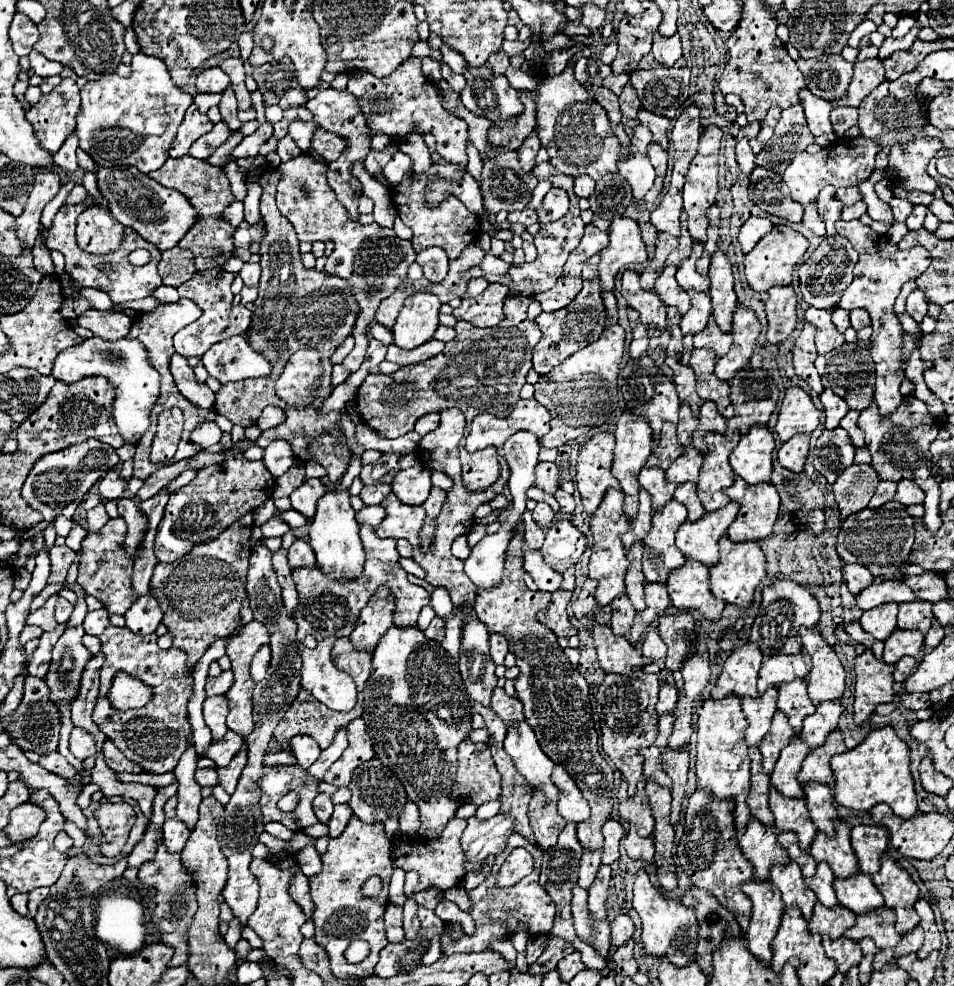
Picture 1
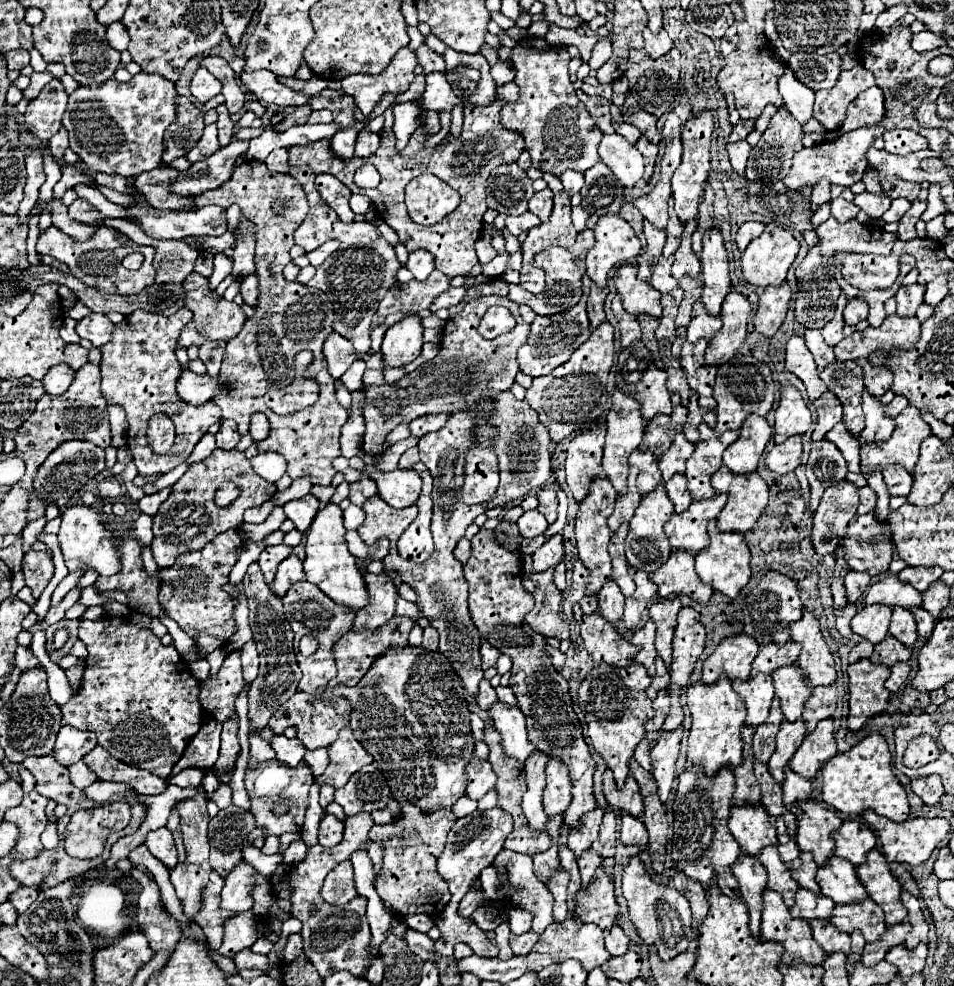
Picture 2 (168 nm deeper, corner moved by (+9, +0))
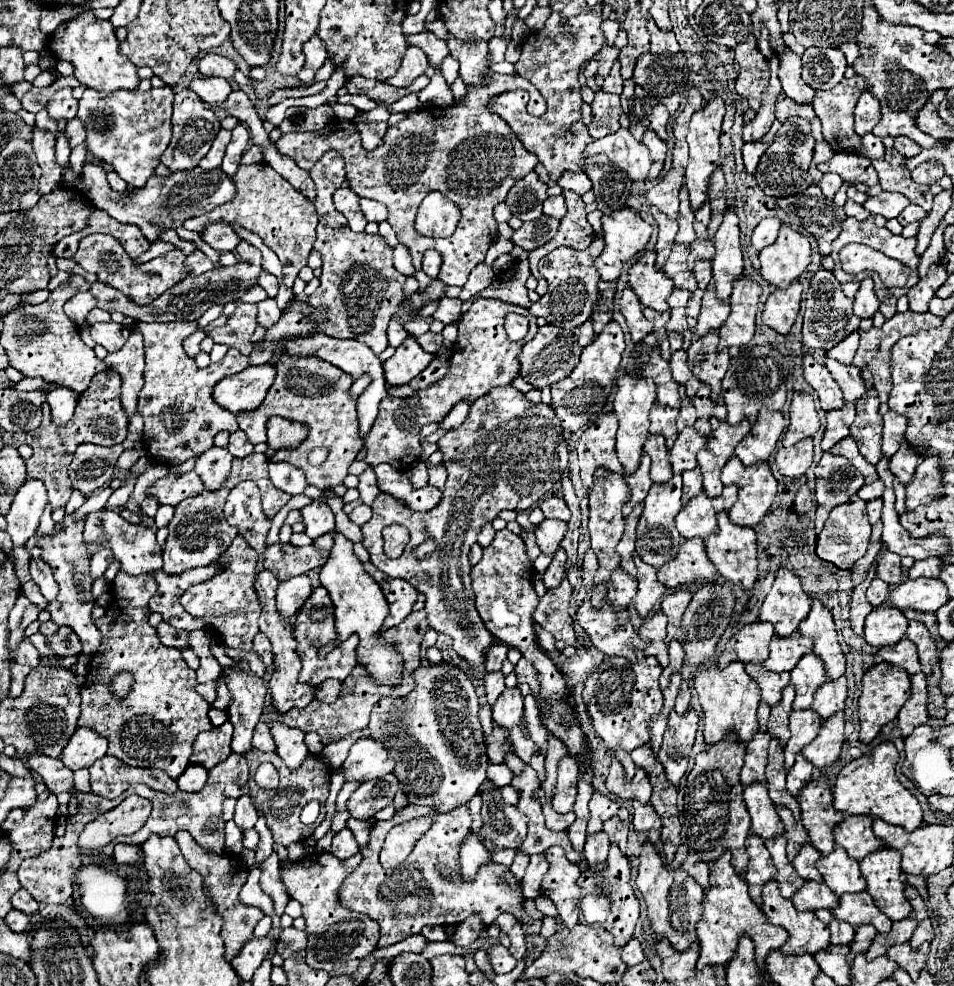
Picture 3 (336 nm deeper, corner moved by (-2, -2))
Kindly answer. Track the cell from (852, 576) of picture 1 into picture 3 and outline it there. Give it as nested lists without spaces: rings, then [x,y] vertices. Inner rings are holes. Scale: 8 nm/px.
[[[875,577],[871,581],[871,587],[867,589],[867,601],[873,605],[873,607],[879,607],[887,601],[889,597],[889,585],[885,581],[881,581],[879,577]]]

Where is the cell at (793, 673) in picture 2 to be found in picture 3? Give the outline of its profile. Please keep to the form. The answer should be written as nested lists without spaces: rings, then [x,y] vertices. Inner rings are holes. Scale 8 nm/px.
[[[815,653],[803,655],[797,667],[791,671],[791,683],[797,689],[793,709],[809,709],[813,693],[825,681],[827,681],[827,671],[823,667],[823,661]]]

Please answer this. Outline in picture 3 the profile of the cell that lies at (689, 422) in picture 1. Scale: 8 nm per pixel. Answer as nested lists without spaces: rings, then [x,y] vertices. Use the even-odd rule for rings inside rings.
[[[683,385],[679,387],[679,395],[681,395],[681,407],[679,407],[679,417],[677,417],[677,429],[685,429],[695,423],[697,415],[695,415],[695,407],[693,407],[691,399],[685,395]]]

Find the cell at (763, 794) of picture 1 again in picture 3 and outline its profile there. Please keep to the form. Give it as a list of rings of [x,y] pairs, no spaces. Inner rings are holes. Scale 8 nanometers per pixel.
[[[761,701],[759,703],[759,731],[753,735],[753,739],[747,743],[747,755],[745,765],[741,769],[741,783],[751,785],[755,781],[765,783],[765,767],[767,767],[767,751],[771,735],[767,733],[767,719],[769,719],[771,707]]]

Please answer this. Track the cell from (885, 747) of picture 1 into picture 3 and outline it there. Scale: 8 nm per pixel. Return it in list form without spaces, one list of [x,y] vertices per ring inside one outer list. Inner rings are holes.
[[[881,743],[871,753],[845,765],[837,777],[833,789],[833,805],[837,811],[847,815],[871,815],[879,817],[891,825],[899,825],[907,831],[915,831],[923,823],[923,811],[915,795],[911,795],[897,779],[895,765],[899,751],[893,743]]]

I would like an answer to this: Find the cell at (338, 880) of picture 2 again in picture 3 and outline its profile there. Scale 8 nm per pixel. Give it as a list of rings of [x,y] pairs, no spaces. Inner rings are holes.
[[[407,805],[387,821],[377,821],[371,827],[369,843],[361,847],[363,861],[359,867],[343,881],[339,891],[339,901],[343,907],[359,911],[369,915],[373,921],[381,927],[381,939],[377,943],[377,949],[389,947],[397,941],[403,941],[409,935],[421,933],[425,925],[459,925],[471,915],[481,915],[481,923],[487,927],[491,925],[501,913],[511,913],[519,919],[525,933],[525,945],[527,945],[527,967],[541,957],[545,951],[547,939],[539,935],[541,921],[531,919],[523,911],[523,891],[521,891],[521,879],[517,879],[509,867],[489,861],[477,871],[477,877],[473,881],[465,881],[461,875],[459,865],[459,847],[463,845],[465,837],[471,831],[471,815],[467,805],[459,805],[451,809],[449,813],[437,813],[433,807],[421,807],[421,805]],[[429,815],[433,819],[431,829],[419,839],[415,849],[411,851],[411,857],[397,869],[385,871],[379,863],[379,851],[385,841],[387,831],[393,825],[405,823],[415,817]],[[443,873],[453,873],[451,879],[447,879]]]

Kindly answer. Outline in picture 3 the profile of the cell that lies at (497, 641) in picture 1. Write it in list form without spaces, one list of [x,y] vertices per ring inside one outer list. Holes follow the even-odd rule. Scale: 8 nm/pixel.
[[[491,645],[485,653],[485,669],[487,671],[501,671],[501,663],[507,657],[507,645]]]

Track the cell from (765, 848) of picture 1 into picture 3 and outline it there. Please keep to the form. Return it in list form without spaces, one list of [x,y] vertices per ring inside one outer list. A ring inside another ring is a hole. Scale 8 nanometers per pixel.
[[[763,783],[747,785],[743,791],[749,815],[751,815],[751,833],[759,835],[761,839],[773,839],[777,835],[783,835],[783,823],[777,815],[777,809],[773,801],[767,795],[767,787]]]

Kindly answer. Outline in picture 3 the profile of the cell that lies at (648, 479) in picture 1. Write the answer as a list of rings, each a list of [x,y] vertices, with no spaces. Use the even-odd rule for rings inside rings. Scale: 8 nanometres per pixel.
[[[659,433],[649,435],[643,449],[651,457],[651,479],[655,483],[669,481],[673,477],[673,473],[671,473],[671,463],[669,463],[669,451],[665,447],[665,437]]]

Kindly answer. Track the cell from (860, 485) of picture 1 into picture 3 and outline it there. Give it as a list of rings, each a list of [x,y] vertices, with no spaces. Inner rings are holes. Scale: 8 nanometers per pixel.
[[[853,495],[847,503],[831,511],[823,531],[817,535],[817,555],[823,561],[837,565],[839,569],[851,569],[853,563],[867,553],[869,539],[871,539],[871,523],[867,521],[865,503],[857,495]]]

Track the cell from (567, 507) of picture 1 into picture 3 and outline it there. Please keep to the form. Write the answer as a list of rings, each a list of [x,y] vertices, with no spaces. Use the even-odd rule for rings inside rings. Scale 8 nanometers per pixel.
[[[549,497],[549,499],[543,499],[539,503],[539,509],[543,511],[545,517],[553,517],[553,519],[563,519],[563,521],[569,521],[571,513],[565,505],[565,501],[561,501],[561,497]]]

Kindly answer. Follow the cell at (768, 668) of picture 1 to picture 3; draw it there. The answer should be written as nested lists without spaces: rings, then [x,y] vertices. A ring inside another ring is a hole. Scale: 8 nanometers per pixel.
[[[801,635],[775,637],[769,643],[769,657],[763,665],[775,673],[791,671],[797,665],[797,661],[809,651],[813,651],[813,639],[811,637],[801,637]]]

